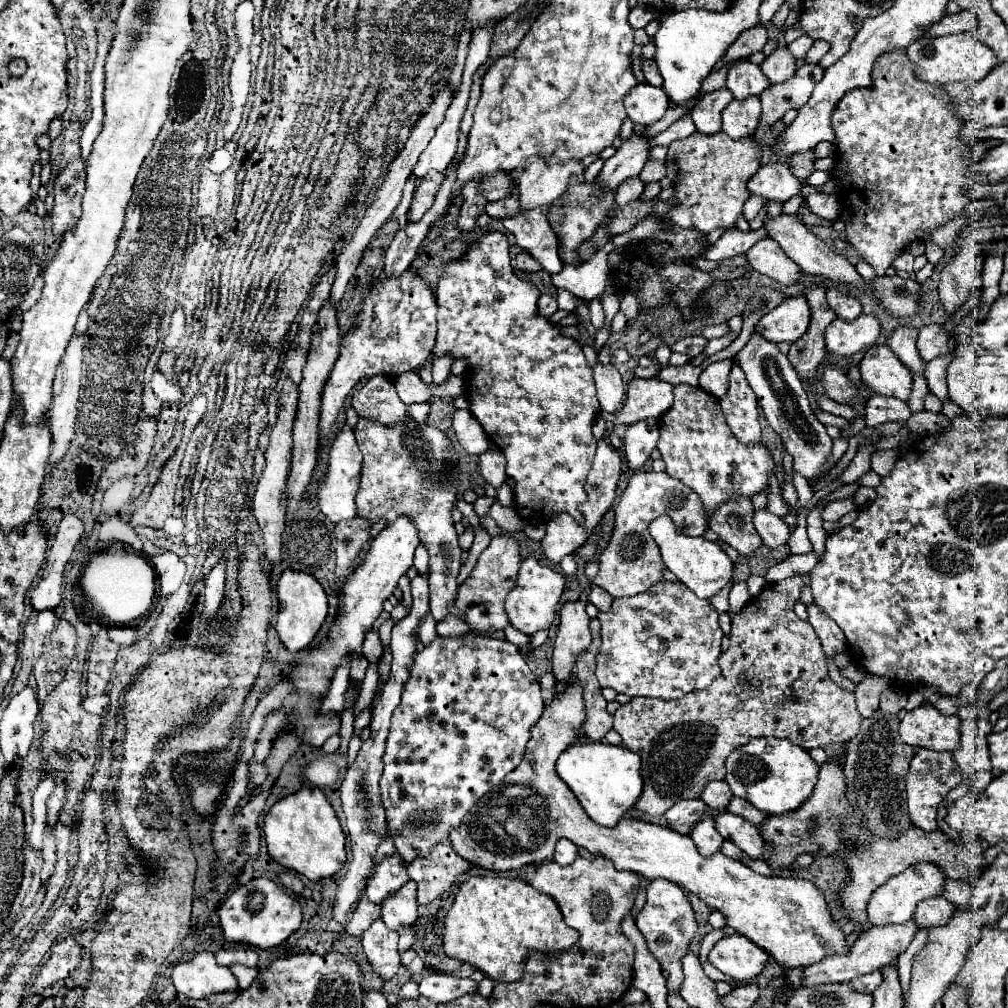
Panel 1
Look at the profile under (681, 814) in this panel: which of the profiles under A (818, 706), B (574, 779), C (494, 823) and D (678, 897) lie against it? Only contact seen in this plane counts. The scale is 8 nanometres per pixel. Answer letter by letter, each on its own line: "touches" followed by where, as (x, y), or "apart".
A: touches (679, 801)
B: apart
C: touches (678, 832)
D: apart

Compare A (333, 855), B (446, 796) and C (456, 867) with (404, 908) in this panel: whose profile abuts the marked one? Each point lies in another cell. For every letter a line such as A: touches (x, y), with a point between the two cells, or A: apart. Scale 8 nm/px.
A: apart
B: apart
C: touches (416, 890)

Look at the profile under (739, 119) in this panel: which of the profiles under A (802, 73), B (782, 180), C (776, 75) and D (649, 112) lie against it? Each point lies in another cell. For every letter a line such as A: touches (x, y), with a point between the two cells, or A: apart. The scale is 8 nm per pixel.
A: touches (761, 110)
B: apart
C: apart
D: apart

